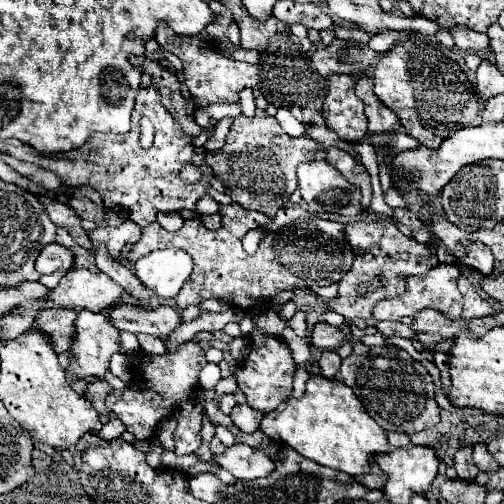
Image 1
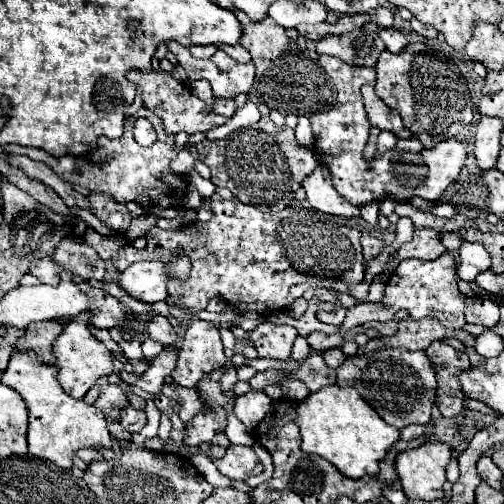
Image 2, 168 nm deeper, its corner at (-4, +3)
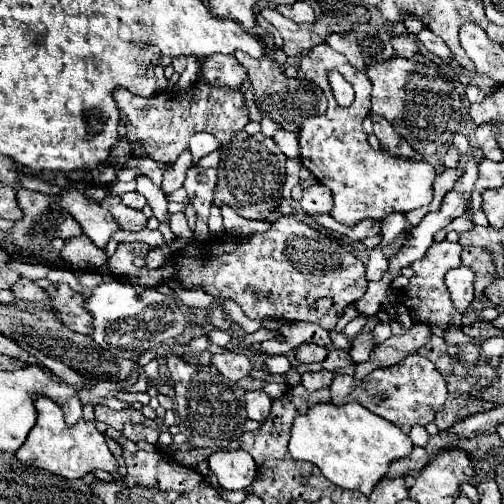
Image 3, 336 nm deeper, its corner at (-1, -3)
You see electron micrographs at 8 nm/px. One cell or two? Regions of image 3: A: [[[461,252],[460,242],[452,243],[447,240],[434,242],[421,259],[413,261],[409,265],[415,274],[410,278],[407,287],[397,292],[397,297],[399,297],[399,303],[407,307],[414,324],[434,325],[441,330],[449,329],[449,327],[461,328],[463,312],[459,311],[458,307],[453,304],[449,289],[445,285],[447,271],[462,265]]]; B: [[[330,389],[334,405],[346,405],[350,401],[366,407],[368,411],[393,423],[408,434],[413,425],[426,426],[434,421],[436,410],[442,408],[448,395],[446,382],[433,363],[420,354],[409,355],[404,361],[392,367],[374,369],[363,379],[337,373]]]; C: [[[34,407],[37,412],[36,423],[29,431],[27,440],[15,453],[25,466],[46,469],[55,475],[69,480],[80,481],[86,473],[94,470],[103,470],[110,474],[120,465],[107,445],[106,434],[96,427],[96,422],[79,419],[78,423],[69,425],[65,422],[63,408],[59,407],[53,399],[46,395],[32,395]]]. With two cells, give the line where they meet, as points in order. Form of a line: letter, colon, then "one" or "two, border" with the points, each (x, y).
A: one
B: one
C: one

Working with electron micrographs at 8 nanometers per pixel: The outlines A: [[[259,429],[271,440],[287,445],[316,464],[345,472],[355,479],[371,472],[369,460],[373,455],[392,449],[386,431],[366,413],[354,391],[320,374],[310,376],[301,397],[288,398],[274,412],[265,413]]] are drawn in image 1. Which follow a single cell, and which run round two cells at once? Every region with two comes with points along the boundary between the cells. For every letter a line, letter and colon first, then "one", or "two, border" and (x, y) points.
A: one

